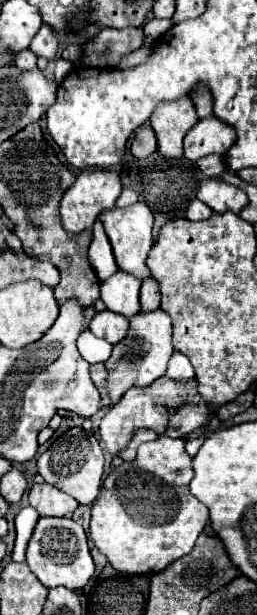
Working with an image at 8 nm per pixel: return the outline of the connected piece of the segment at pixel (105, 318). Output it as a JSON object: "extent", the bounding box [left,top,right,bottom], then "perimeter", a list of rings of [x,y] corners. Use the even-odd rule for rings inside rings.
{"extent":[88,311,128,345],"perimeter":[[[100,311],[94,315],[94,319],[90,321],[90,327],[88,327],[96,337],[108,341],[110,345],[116,345],[120,343],[126,333],[128,333],[128,319],[118,315],[118,313],[112,313],[112,311]]]}

